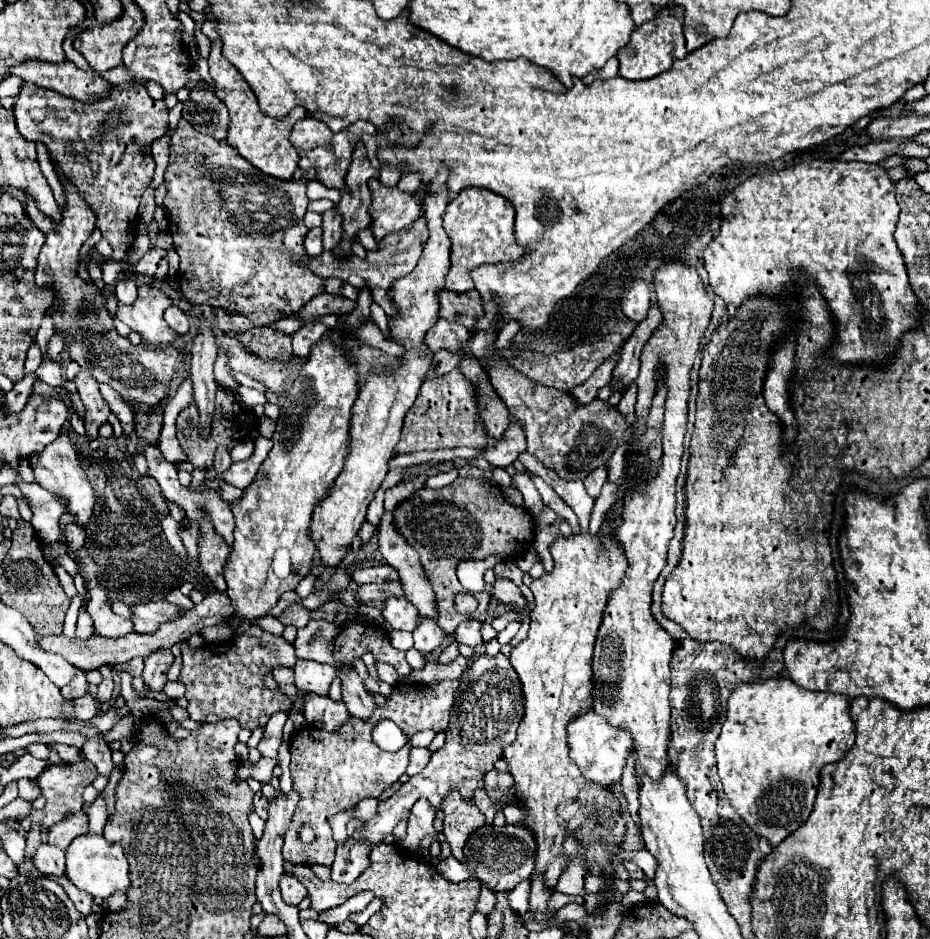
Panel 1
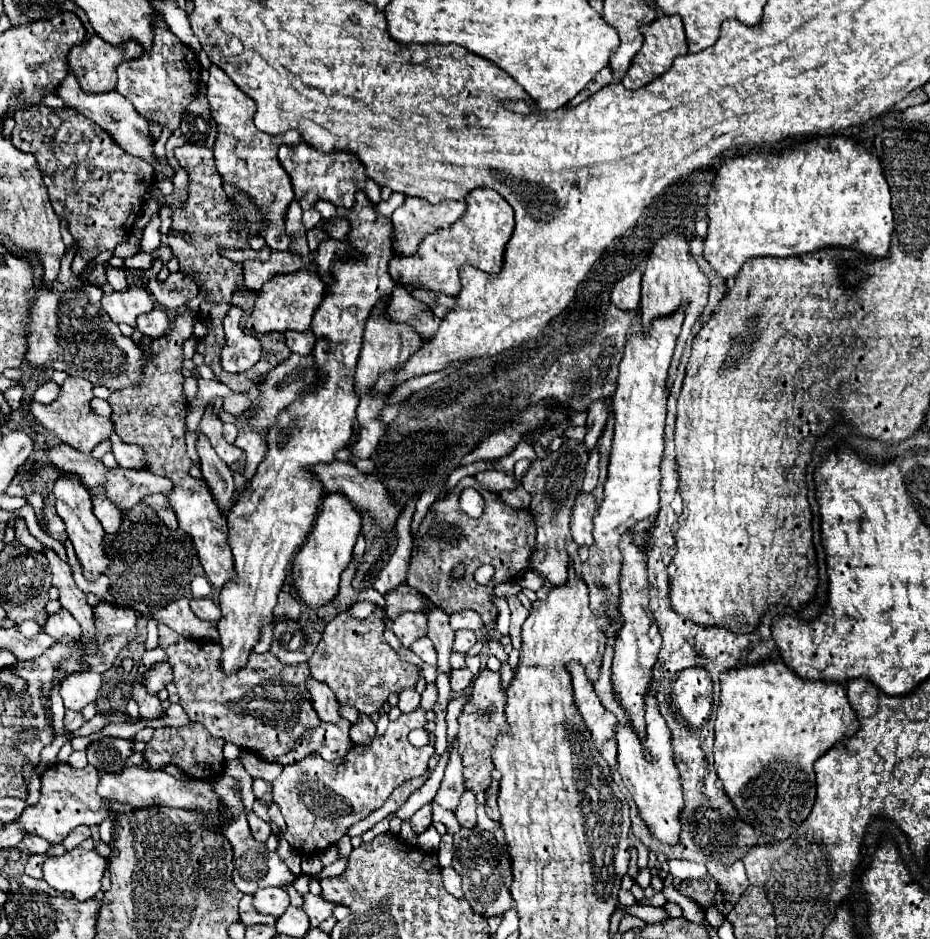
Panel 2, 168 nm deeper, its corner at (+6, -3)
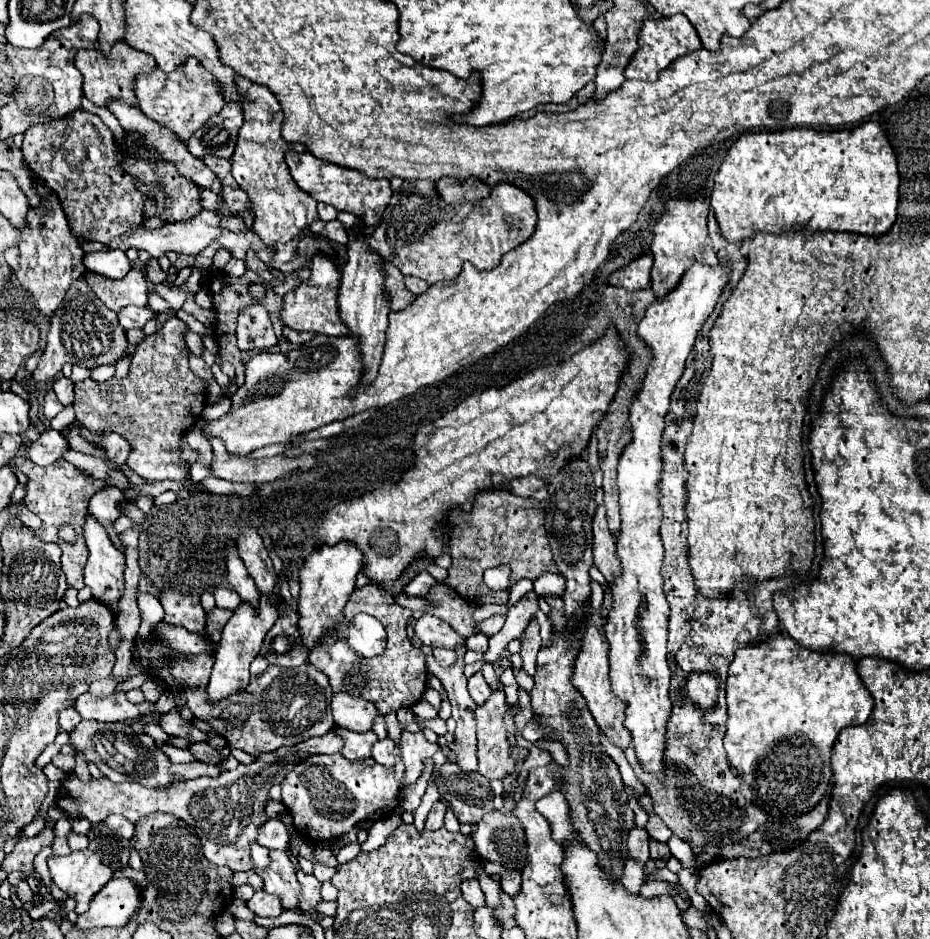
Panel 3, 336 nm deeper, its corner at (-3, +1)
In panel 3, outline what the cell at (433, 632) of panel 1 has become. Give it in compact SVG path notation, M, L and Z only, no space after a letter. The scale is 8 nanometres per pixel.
M434 648L432 654L434 654L434 658L438 660L440 666L452 666L456 662L456 658L458 658L454 650L446 650L446 648Z

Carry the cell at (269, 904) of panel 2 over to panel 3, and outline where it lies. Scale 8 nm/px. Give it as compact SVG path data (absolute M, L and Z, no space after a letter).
M258 890L248 902L246 906L250 908L250 912L254 912L256 916L280 916L282 914L282 904L276 896L264 892L264 890Z

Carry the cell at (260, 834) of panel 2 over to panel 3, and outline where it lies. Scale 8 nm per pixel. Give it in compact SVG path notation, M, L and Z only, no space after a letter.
M278 818L268 820L258 828L258 844L264 846L264 848L288 850L288 842L290 842L288 830Z

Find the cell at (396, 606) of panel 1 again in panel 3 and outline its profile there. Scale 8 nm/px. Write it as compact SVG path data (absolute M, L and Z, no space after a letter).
M424 614L416 624L414 624L414 632L416 636L426 644L426 646L432 646L432 648L458 648L464 644L464 638L458 636L450 624L446 624L444 620L432 616L432 614Z

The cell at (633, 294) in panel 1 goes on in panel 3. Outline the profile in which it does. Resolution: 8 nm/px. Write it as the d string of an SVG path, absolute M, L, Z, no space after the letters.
M644 250L644 254L632 260L628 266L612 272L608 276L608 282L612 286L624 286L626 290L646 288L650 284L650 270L652 270L652 256L648 250Z

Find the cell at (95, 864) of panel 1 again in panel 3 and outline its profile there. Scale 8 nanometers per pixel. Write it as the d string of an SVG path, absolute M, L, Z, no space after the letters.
M90 850L70 852L68 856L50 856L48 866L54 884L76 900L76 914L84 914L96 892L112 878L112 870Z

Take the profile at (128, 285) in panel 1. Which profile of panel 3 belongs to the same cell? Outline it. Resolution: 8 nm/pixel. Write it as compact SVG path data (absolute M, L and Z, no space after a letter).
M106 250L106 252L92 252L82 258L82 264L96 274L102 274L106 278L122 278L130 270L130 260L124 252L118 250Z

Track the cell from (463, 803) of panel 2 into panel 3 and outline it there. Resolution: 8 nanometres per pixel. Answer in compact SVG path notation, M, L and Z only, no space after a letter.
M448 762L448 764L442 766L436 784L438 784L440 800L450 802L450 808L456 814L456 818L458 818L460 824L476 824L480 820L480 810L486 814L484 808L494 808L494 804L492 804L492 800L494 800L492 786L490 786L490 782L486 778L480 780L480 774L478 772L464 774L456 764Z

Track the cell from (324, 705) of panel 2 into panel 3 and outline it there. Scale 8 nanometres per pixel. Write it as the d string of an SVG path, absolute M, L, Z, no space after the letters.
M336 692L332 698L332 716L340 728L352 732L372 730L374 720L380 716L376 706L360 696L350 696L348 692Z

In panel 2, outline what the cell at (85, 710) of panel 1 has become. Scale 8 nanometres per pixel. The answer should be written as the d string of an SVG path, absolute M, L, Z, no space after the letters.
M67 710L67 712L65 712L65 728L67 728L67 730L77 732L83 724L85 724L85 718L83 718L81 712L75 712L75 710Z

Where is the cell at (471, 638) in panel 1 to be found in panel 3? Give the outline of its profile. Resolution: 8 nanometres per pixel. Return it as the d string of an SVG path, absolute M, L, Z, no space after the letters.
M474 634L474 636L466 638L466 648L484 654L488 650L488 638L484 634Z

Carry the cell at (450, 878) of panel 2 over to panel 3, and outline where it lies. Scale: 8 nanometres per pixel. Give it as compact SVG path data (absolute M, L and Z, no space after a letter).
M464 880L464 882L462 882L462 894L464 894L464 898L466 898L474 908L484 906L484 898L486 898L486 896L484 896L478 880Z

